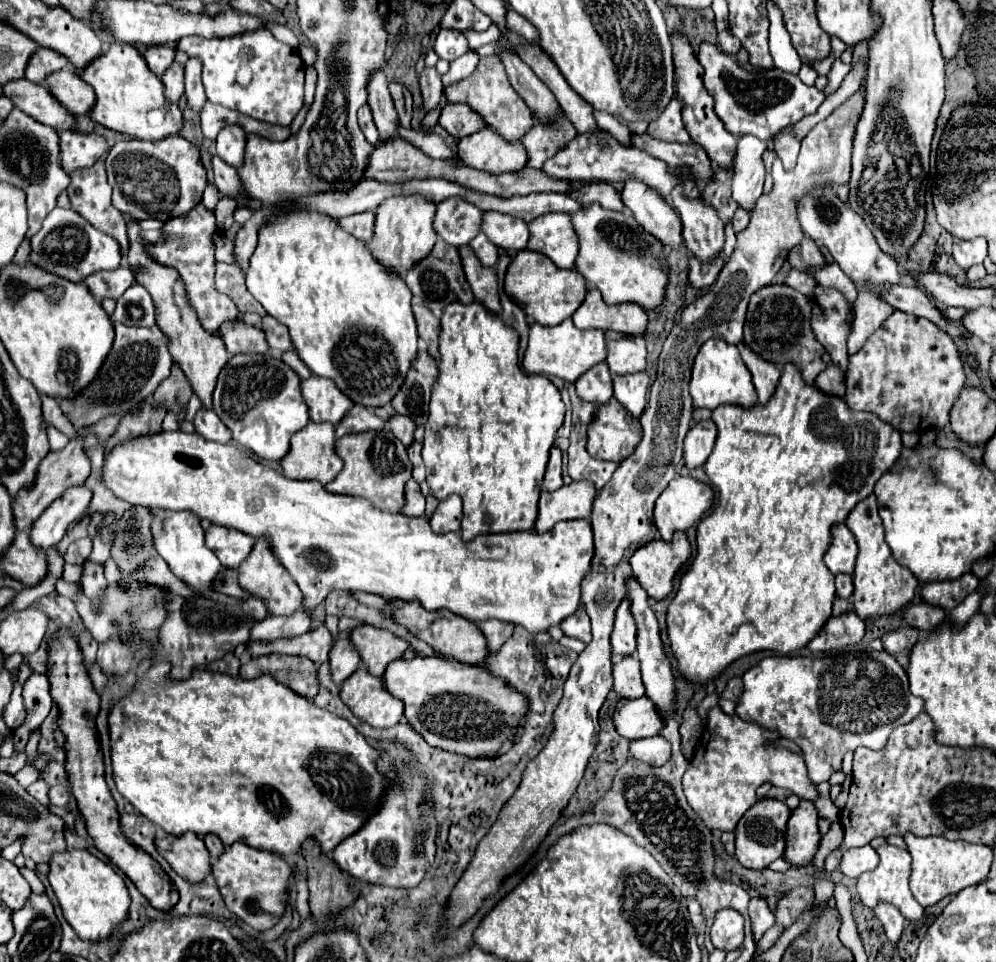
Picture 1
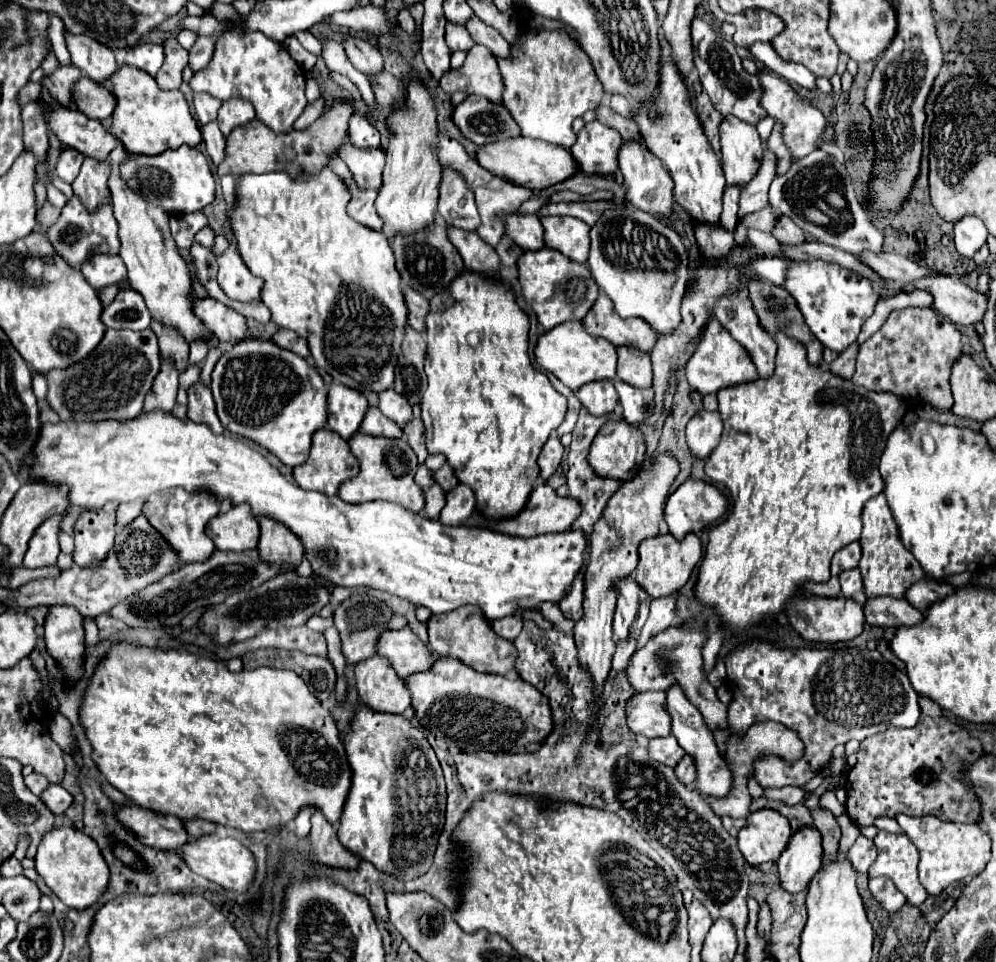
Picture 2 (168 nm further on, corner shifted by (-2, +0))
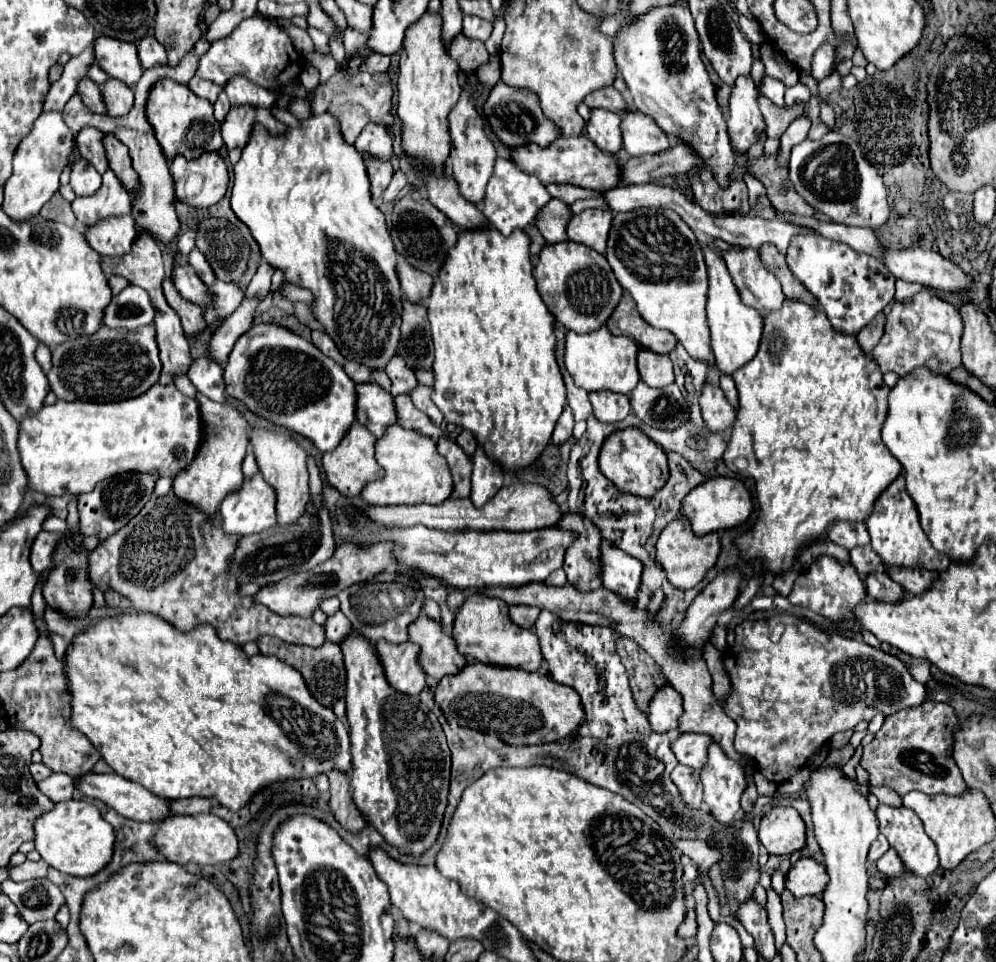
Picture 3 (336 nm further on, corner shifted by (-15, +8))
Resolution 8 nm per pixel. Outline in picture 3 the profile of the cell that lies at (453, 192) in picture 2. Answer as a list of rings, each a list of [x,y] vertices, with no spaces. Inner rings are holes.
[[[463,83],[463,91],[459,95],[459,101],[455,103],[455,107],[449,113],[449,133],[451,133],[449,165],[451,165],[453,177],[459,183],[459,191],[463,193],[463,197],[467,201],[479,205],[483,201],[483,197],[485,197],[487,181],[493,175],[493,165],[495,165],[497,151],[493,147],[493,141],[485,133],[485,125],[483,125],[481,115],[475,109],[469,83]]]

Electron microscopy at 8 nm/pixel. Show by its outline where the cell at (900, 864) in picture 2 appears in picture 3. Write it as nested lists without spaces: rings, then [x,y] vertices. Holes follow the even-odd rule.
[[[879,803],[877,805],[877,819],[879,819],[879,829],[881,833],[887,837],[889,845],[899,853],[903,865],[921,875],[921,877],[927,877],[931,873],[935,873],[935,869],[939,867],[939,857],[937,857],[937,847],[935,843],[927,837],[927,833],[923,831],[923,823],[921,819],[907,807],[889,807],[889,805],[883,805]]]

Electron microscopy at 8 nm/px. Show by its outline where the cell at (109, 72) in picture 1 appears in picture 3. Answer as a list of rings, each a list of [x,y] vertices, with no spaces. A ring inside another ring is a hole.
[[[163,79],[151,89],[147,101],[147,119],[153,125],[159,145],[163,147],[167,159],[175,159],[177,155],[195,159],[203,153],[213,153],[223,147],[221,127],[219,121],[215,121],[211,107],[213,105],[205,99],[191,95],[191,91],[187,91],[187,85],[175,83],[171,79]]]

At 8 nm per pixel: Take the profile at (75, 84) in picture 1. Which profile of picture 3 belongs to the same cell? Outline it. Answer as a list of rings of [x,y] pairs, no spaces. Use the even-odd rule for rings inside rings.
[[[109,79],[105,83],[103,99],[111,117],[123,117],[133,107],[133,91],[125,83],[119,83],[117,79]]]

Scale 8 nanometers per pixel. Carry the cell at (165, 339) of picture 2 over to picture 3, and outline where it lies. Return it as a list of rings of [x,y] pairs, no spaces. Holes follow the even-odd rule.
[[[165,277],[163,281],[163,291],[165,291],[165,299],[167,303],[177,311],[181,323],[183,323],[183,331],[187,337],[197,337],[203,331],[203,309],[187,299],[183,299],[169,277]]]

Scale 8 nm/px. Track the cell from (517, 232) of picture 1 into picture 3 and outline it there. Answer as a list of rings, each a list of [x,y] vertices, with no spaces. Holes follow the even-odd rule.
[[[551,199],[543,207],[543,211],[539,211],[535,223],[541,235],[545,237],[545,241],[553,245],[553,243],[567,241],[567,223],[571,217],[573,217],[573,211],[569,209],[569,205],[559,203],[559,199]]]

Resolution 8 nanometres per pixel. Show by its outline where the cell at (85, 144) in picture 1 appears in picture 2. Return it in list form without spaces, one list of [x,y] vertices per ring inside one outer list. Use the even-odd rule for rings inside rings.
[[[64,147],[58,155],[58,163],[56,163],[56,175],[66,181],[66,183],[72,183],[72,179],[78,175],[82,163],[84,163],[86,155],[76,151],[76,149],[70,149],[70,147]]]

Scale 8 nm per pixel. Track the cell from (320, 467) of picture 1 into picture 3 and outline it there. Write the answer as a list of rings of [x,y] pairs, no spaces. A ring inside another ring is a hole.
[[[353,423],[351,431],[345,435],[345,439],[339,443],[337,449],[323,455],[323,469],[329,479],[329,483],[347,497],[361,495],[363,487],[371,481],[379,481],[385,477],[383,467],[375,461],[375,435],[367,431],[361,423]]]

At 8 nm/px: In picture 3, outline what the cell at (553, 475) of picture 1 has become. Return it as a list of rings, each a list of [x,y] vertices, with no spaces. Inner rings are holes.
[[[565,407],[561,417],[559,417],[559,421],[557,421],[557,425],[555,425],[551,441],[555,445],[561,445],[561,443],[565,443],[571,437],[571,431],[573,431],[573,411],[569,407]]]

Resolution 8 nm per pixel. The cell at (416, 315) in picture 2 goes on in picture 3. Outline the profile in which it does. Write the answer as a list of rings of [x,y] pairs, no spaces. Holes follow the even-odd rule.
[[[399,259],[397,263],[397,277],[401,283],[401,291],[407,295],[407,299],[423,303],[431,291],[433,277],[411,267],[405,259]]]

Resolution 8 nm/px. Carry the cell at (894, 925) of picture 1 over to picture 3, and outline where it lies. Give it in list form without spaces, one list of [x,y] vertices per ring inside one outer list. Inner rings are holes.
[[[889,849],[887,855],[879,857],[877,869],[879,869],[881,873],[885,873],[887,877],[899,877],[899,875],[903,873],[903,861],[899,859],[899,855],[897,855],[893,849]]]

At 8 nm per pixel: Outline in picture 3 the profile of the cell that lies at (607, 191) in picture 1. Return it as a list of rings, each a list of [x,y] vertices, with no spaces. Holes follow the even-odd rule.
[[[547,185],[547,191],[551,197],[571,205],[575,203],[577,199],[587,199],[587,197],[599,197],[599,193],[595,191],[587,191],[587,189],[581,189],[581,187],[573,187],[573,185]]]

